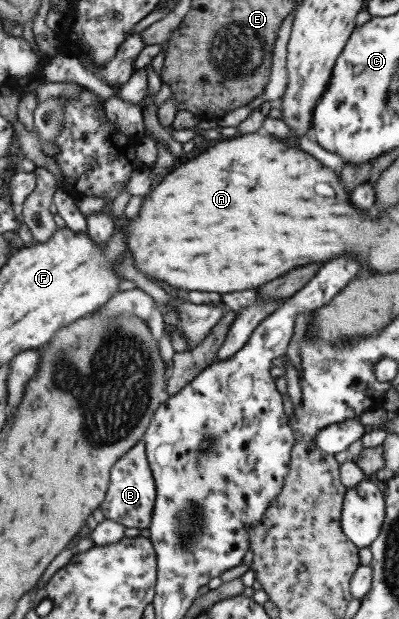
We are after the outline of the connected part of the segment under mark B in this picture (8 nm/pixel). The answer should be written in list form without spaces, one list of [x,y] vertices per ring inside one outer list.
[[[142,441],[129,448],[110,468],[110,482],[99,504],[103,518],[113,520],[125,528],[147,528],[156,496],[155,484],[145,457]]]

